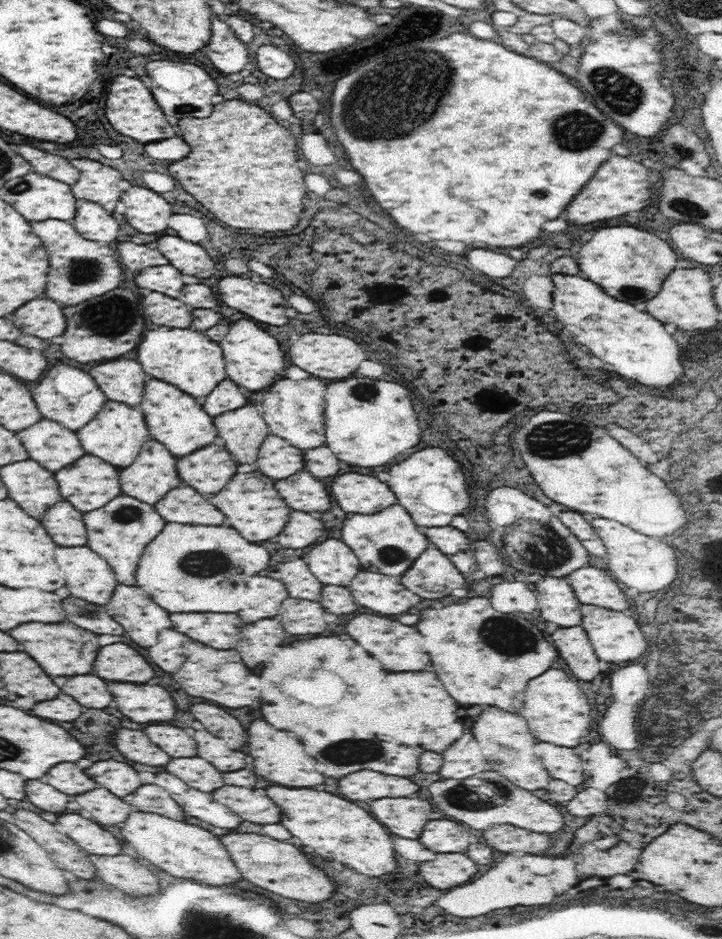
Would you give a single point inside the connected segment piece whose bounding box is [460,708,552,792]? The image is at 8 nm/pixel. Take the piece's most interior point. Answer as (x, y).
(494, 728)

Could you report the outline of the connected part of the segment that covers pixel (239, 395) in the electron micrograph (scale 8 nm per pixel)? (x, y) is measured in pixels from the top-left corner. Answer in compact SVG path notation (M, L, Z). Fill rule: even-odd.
M226 378L212 390L212 394L208 394L202 400L202 406L212 418L216 418L224 412L230 412L230 410L238 410L238 408L246 406L244 388L240 388L238 384L234 384L232 380Z

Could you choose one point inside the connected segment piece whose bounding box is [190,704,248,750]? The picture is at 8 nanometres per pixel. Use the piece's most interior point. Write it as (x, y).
(219, 722)

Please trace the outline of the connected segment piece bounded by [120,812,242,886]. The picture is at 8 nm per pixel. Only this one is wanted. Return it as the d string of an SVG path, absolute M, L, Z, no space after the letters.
M132 812L126 822L120 824L120 828L124 842L128 842L136 850L136 854L140 854L140 858L146 858L148 862L176 878L196 880L210 886L228 886L242 878L222 840L200 826L176 822L154 812Z

